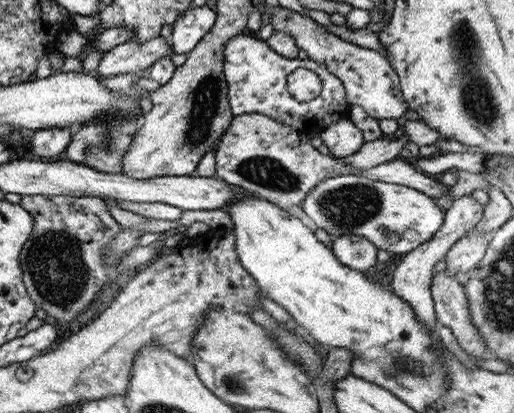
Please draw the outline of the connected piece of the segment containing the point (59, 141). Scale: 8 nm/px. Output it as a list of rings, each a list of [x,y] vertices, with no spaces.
[[[71,128],[36,130],[26,147],[27,158],[46,160],[58,156],[71,139]]]

